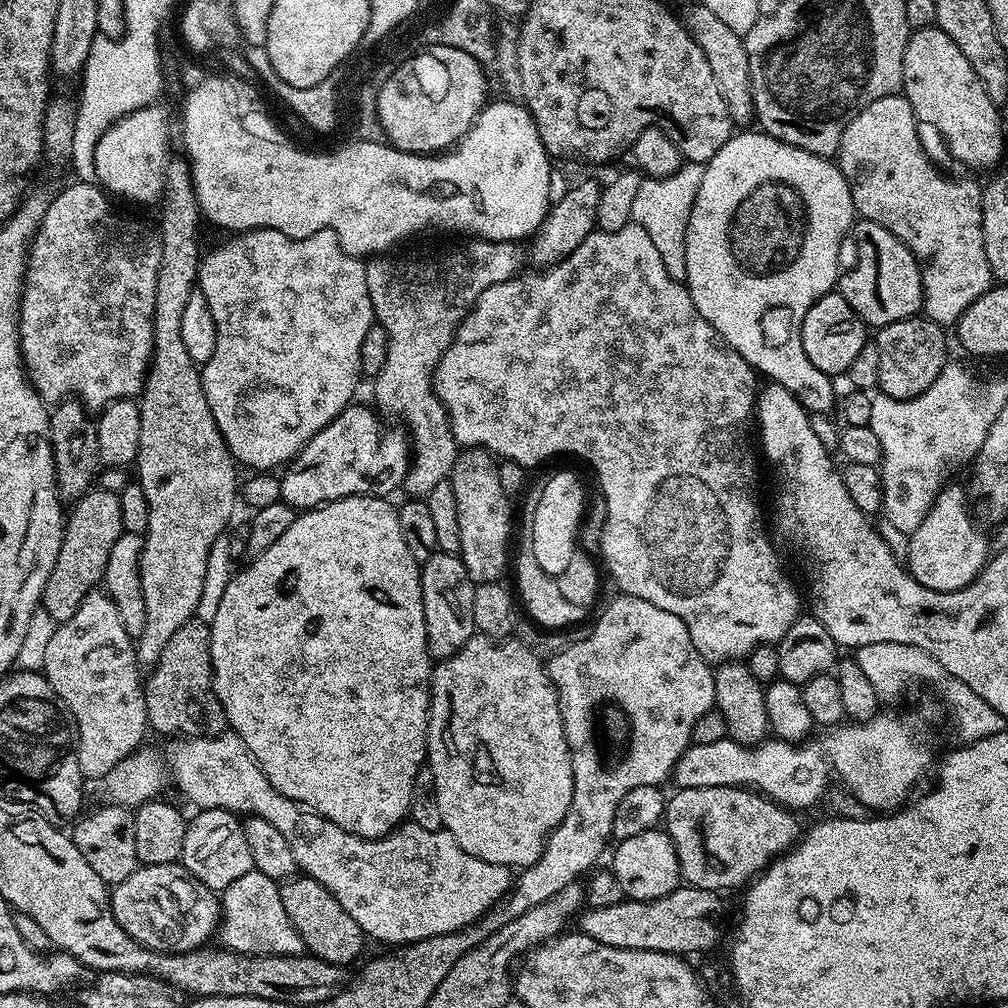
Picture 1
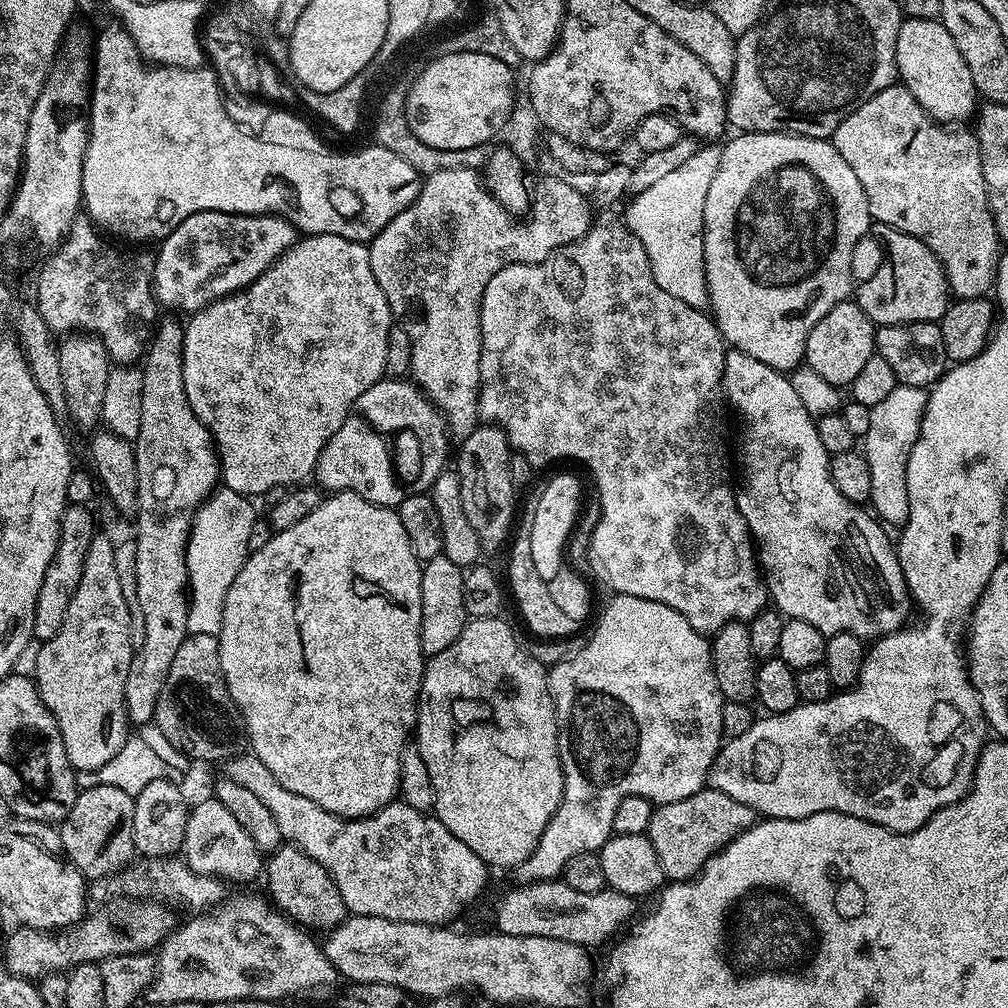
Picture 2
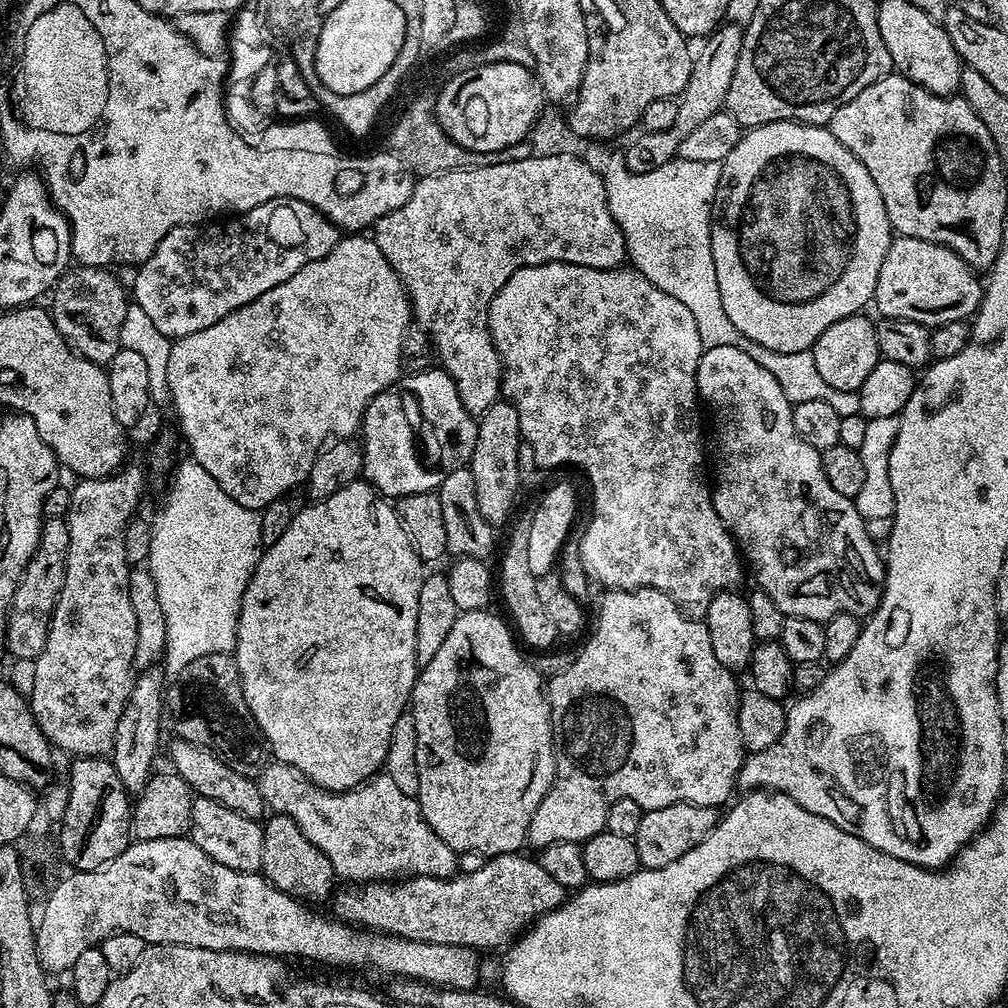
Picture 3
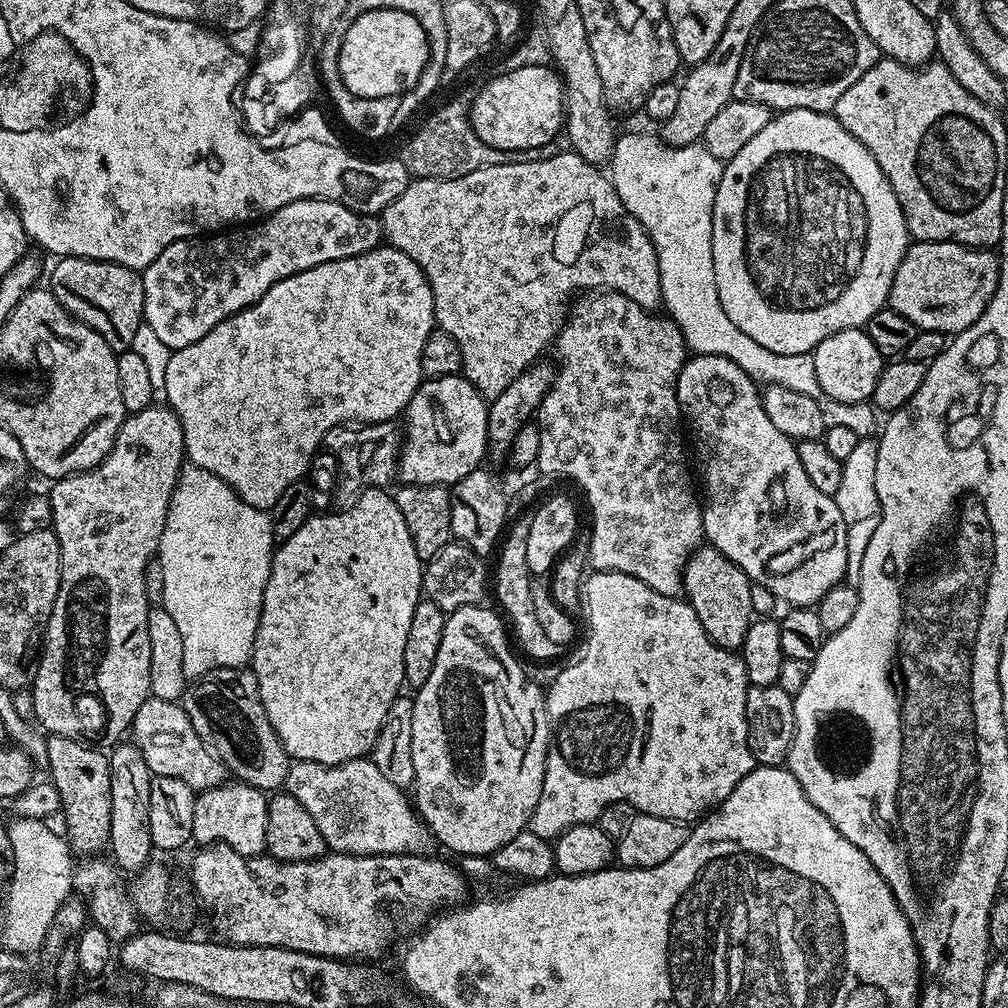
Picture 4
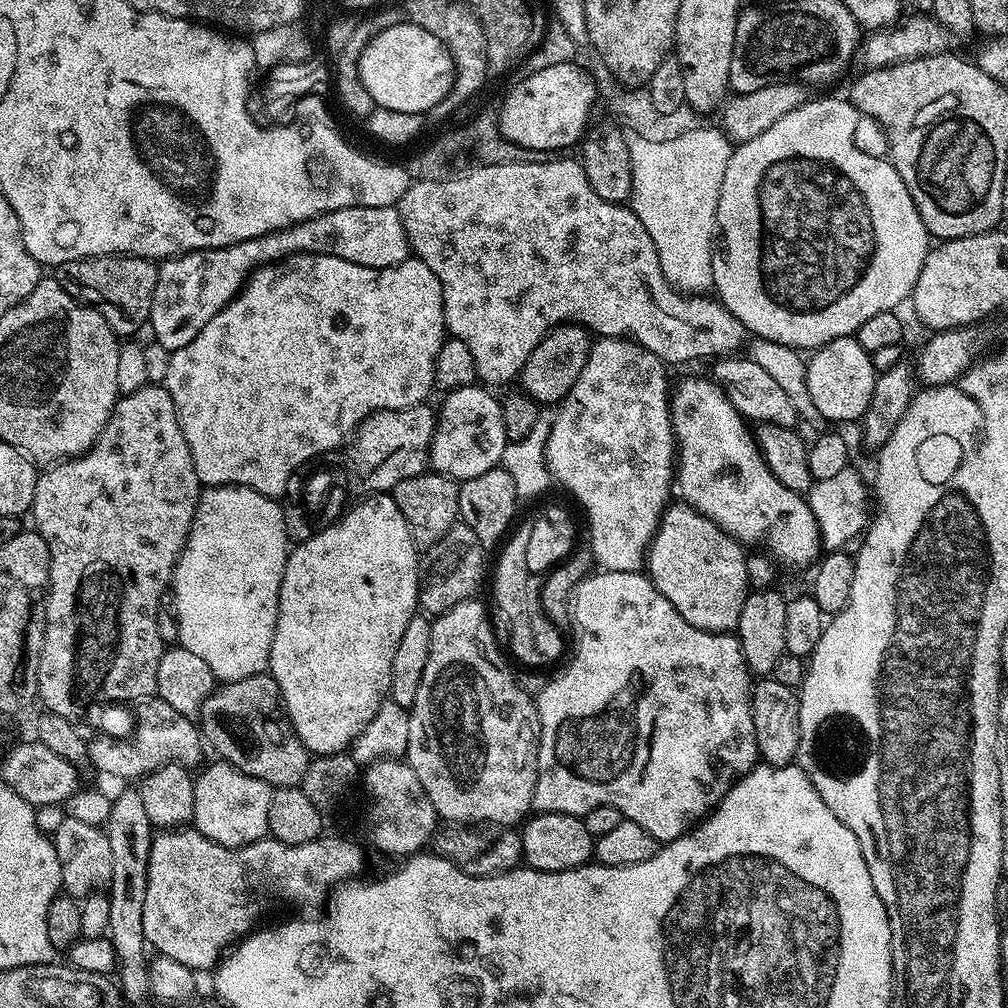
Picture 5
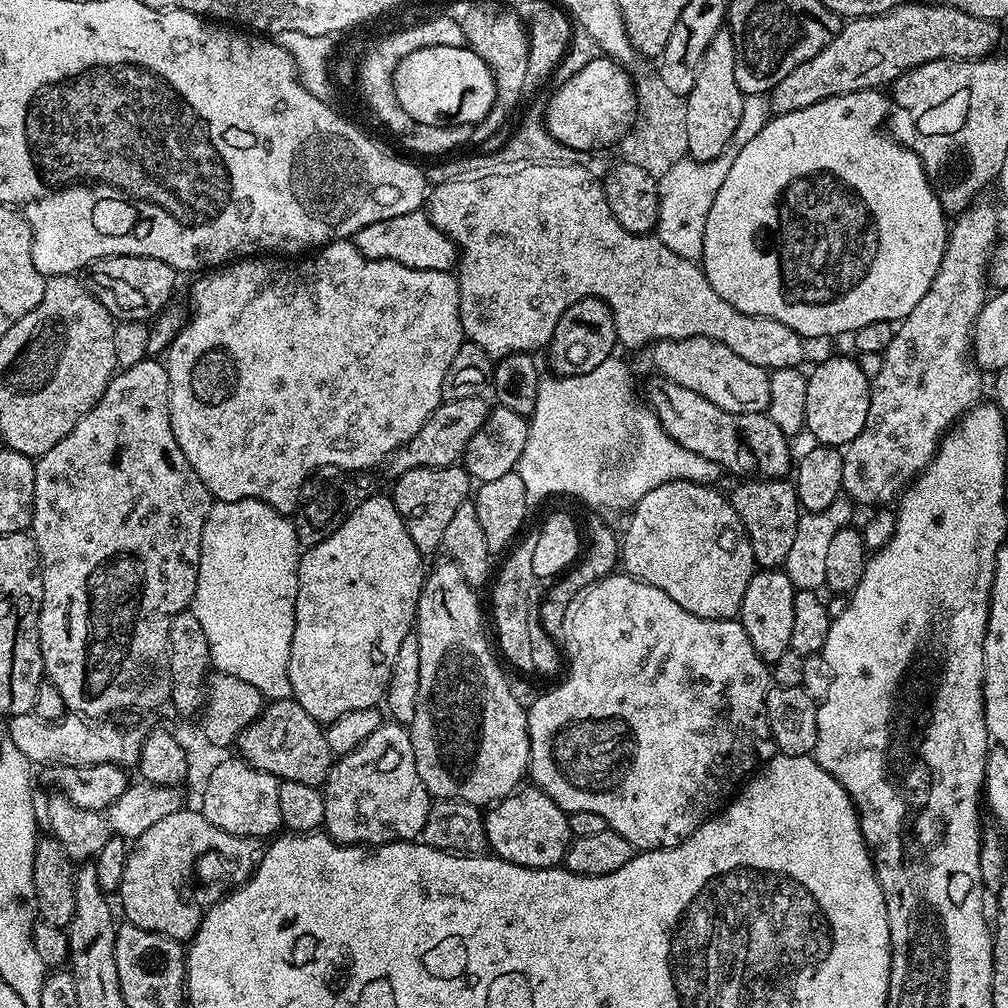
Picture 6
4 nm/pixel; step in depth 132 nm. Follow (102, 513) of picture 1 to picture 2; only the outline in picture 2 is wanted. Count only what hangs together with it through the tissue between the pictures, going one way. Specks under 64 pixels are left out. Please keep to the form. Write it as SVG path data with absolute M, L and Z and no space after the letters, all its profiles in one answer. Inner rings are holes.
M69 503L60 519L60 537L54 558L46 570L46 578L42 582L42 590L38 592L38 606L34 610L33 637L43 642L54 638L62 626L62 618L66 618L66 610L70 606L70 598L74 598L74 590L78 590L78 582L82 578L82 566L86 562L86 550L90 550L90 542L98 534L98 528L92 521L89 509L82 504Z

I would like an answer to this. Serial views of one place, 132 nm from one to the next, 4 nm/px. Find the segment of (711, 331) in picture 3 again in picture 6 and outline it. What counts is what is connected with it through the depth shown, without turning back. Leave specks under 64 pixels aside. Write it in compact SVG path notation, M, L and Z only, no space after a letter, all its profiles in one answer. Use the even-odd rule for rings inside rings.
M763 95L745 96L742 106L742 118L738 118L738 126L734 126L734 134L722 154L718 158L701 162L691 158L677 160L659 177L660 205L656 215L654 235L674 254L684 260L699 261L704 254L704 235L706 234L706 214L710 214L710 206L714 206L714 198L722 182L726 182L726 174L730 174L730 166L734 158L762 130L762 126L770 119L770 104Z

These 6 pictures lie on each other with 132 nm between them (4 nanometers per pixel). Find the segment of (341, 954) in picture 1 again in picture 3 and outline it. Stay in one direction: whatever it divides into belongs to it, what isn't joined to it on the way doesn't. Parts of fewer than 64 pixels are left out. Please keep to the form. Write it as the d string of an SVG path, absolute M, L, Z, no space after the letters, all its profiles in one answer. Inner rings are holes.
M272 814L263 821L262 827L264 841L260 872L264 879L270 881L280 892L294 896L301 902L327 901L334 892L332 880L337 879L330 858L326 858L326 854L318 850L318 846L314 846L314 842L310 842L310 838L302 834L302 830L298 830L298 822L294 822L294 818Z

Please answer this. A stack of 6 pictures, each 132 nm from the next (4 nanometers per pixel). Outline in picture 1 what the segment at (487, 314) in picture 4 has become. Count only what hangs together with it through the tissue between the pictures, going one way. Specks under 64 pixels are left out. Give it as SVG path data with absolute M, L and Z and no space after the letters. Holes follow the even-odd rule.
M472 238L467 242L469 244L464 244L453 252L444 252L441 256L430 257L429 260L391 260L391 255L380 254L364 265L375 323L382 325L390 338L390 346L386 350L386 366L382 366L380 373L374 377L375 407L381 413L389 412L392 416L401 416L404 419L403 427L410 430L412 453L402 488L412 498L427 498L430 490L438 486L438 482L449 479L458 455L458 445L448 421L448 412L432 389L432 372L438 366L441 354L455 340L456 329L474 306L482 290L513 279L521 271L520 263L526 260L525 253L523 256L516 249L519 247L507 240Z

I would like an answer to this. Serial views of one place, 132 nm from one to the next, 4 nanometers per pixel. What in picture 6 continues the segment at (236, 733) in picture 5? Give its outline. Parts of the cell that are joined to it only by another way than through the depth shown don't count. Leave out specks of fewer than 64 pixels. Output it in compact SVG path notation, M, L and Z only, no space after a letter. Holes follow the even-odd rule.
M291 698L271 701L236 737L235 747L240 748L239 755L245 762L274 774L277 780L306 782L306 786L315 788L323 785L334 763L324 728Z

